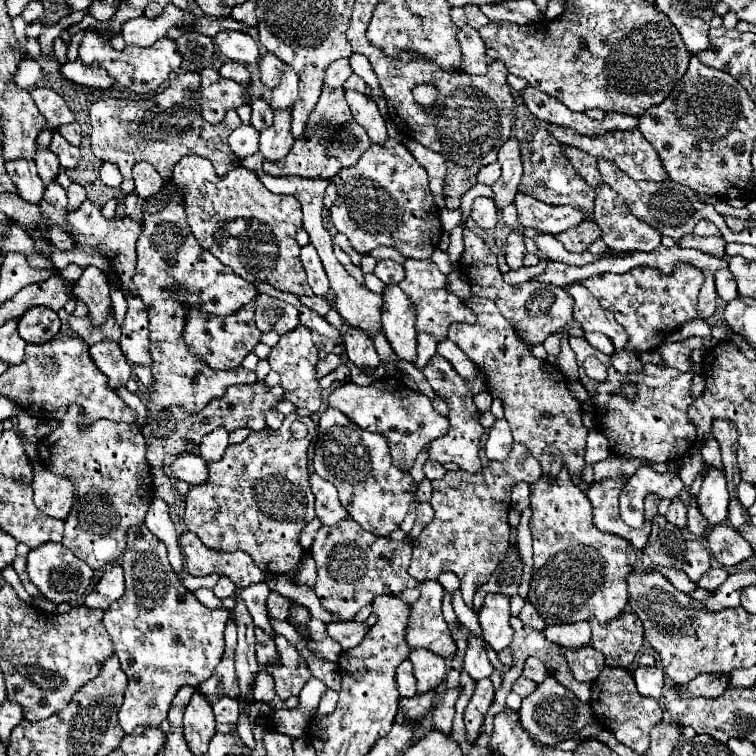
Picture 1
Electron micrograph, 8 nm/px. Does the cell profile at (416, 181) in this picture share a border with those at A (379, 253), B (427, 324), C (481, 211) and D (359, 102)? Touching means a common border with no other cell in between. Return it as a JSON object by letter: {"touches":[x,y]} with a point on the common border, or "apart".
{"A":{"touches":[388,246]},"B":{"touches":[417,259]},"C":"apart","D":{"touches":[380,143]}}

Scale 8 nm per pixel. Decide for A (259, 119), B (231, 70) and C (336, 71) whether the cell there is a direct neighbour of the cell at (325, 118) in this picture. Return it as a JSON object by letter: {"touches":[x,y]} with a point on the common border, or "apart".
{"A":"apart","B":"apart","C":{"touches":[332,87]}}

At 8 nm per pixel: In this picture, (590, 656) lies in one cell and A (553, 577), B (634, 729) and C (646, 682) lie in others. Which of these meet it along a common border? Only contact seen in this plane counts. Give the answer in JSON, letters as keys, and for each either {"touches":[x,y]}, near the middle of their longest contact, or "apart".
{"A":"apart","B":{"touches":[598,674]},"C":"apart"}

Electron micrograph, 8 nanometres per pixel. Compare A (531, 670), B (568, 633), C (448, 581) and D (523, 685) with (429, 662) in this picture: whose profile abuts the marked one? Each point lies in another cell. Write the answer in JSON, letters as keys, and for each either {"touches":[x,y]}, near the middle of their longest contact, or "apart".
{"A":"apart","B":"apart","C":"apart","D":"apart"}

